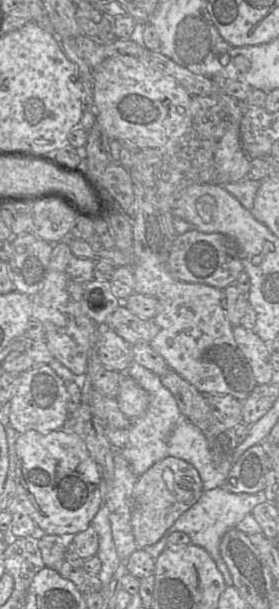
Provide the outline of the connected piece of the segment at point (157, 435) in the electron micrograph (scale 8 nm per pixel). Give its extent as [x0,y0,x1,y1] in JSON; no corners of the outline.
[115,362,182,477]

